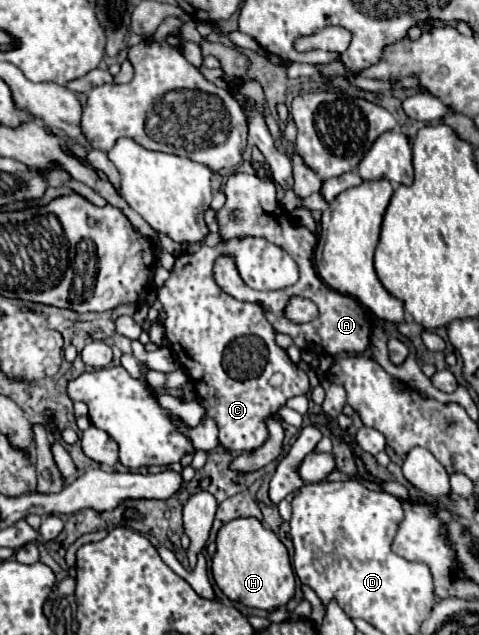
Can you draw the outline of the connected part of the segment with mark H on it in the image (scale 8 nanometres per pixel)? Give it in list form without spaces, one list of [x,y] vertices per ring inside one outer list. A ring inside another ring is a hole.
[[[236,518],[220,528],[216,536],[216,554],[212,556],[212,576],[216,586],[232,602],[260,610],[276,610],[286,606],[296,588],[284,544],[256,518]]]

